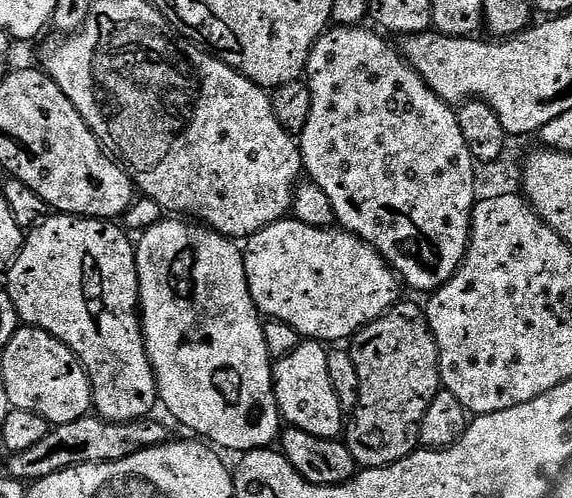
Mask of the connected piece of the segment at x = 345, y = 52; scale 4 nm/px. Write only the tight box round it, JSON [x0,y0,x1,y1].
[299,26,475,294]

